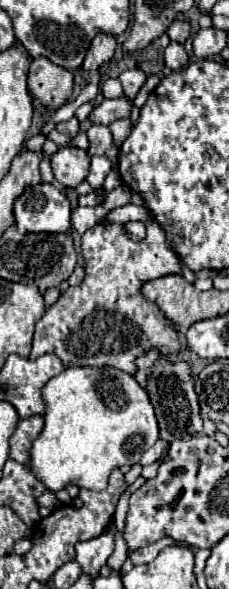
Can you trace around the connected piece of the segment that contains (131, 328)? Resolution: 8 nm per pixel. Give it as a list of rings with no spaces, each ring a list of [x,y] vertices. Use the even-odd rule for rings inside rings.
[[[103,220],[81,236],[81,254],[85,258],[85,278],[79,286],[67,288],[37,322],[29,360],[55,354],[65,368],[113,366],[135,374],[135,360],[151,350],[169,358],[183,348],[173,322],[141,294],[145,282],[181,272],[179,260],[169,250],[165,232],[157,222],[151,220],[145,240],[135,242],[129,238],[125,224]]]

